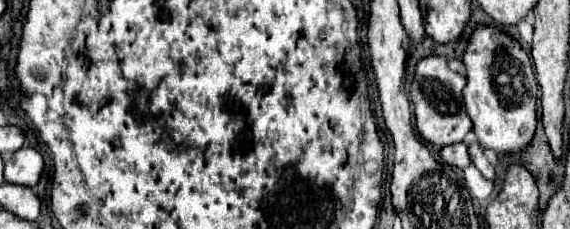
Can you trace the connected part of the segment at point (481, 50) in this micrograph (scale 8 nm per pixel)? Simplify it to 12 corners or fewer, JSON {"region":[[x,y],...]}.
{"region":[[478,25],[462,55],[482,147],[522,151],[538,83],[520,43]]}

